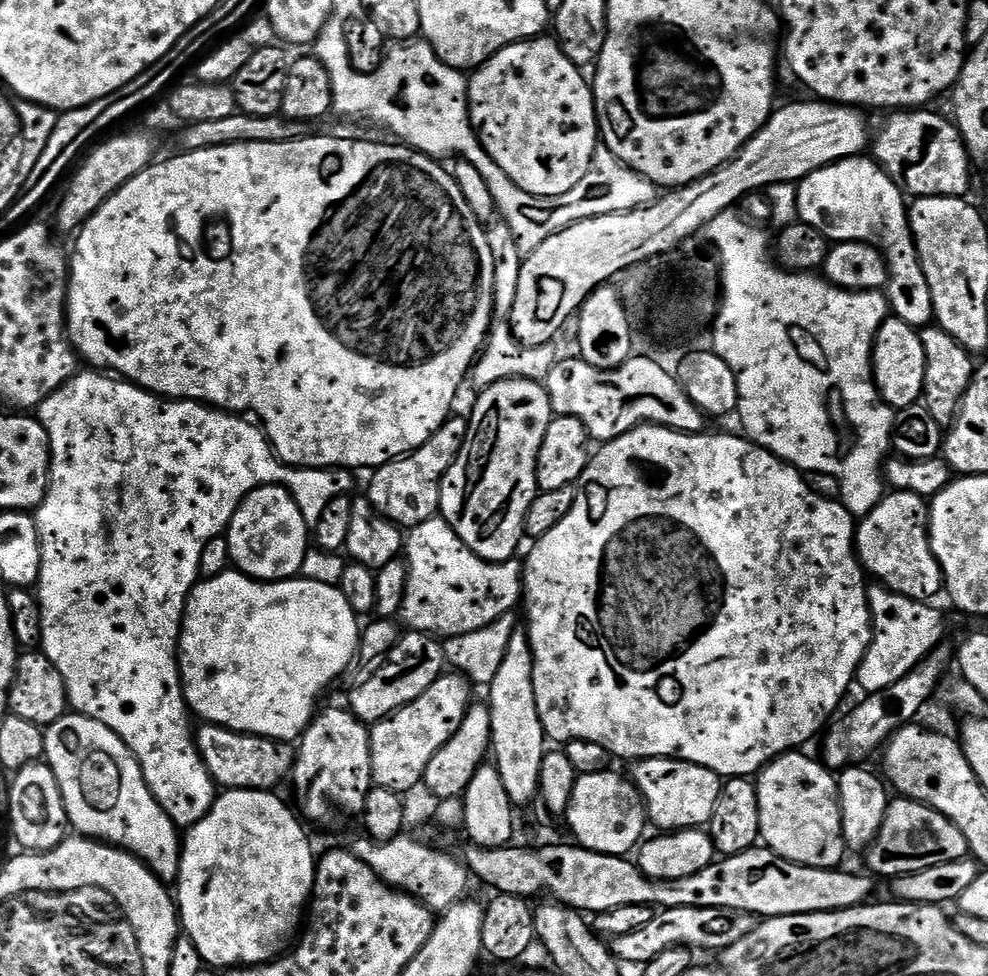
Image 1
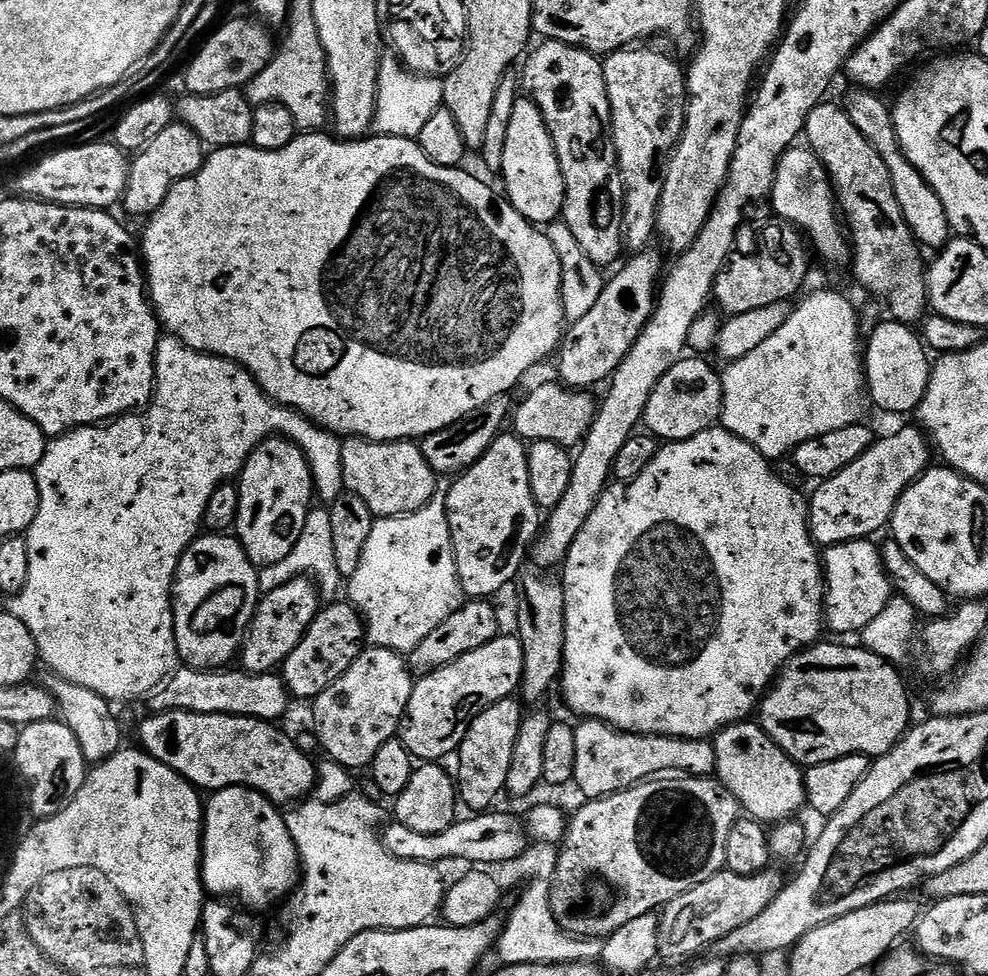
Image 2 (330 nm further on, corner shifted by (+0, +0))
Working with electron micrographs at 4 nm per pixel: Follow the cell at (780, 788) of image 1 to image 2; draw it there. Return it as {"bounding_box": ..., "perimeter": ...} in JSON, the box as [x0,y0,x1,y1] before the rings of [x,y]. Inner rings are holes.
{"bounding_box":[714,722,805,826],"perimeter":[[[741,722],[723,728],[714,737],[716,746],[716,771],[720,783],[734,794],[741,809],[751,819],[772,826],[791,820],[796,811],[805,807],[804,772],[801,765],[791,760],[785,752],[765,734],[756,722]]]}

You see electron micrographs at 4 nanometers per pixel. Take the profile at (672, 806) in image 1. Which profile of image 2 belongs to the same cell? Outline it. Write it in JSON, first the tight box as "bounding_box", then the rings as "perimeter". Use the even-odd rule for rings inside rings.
{"bounding_box":[574,720,716,797],"perimeter":[[[600,720],[579,722],[574,728],[574,784],[580,787],[581,797],[609,796],[661,774],[712,776],[716,771],[716,746],[708,740],[639,736],[637,732],[619,732]]]}

